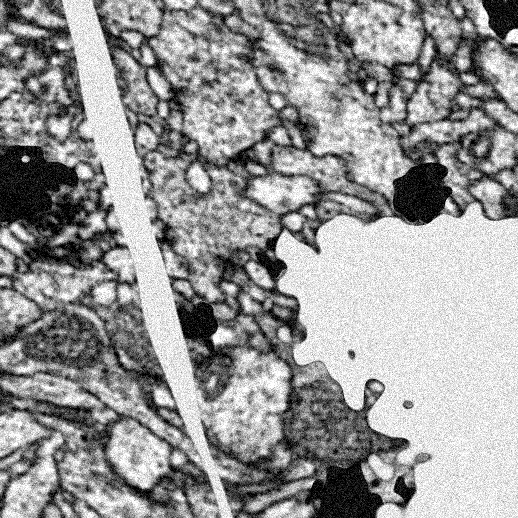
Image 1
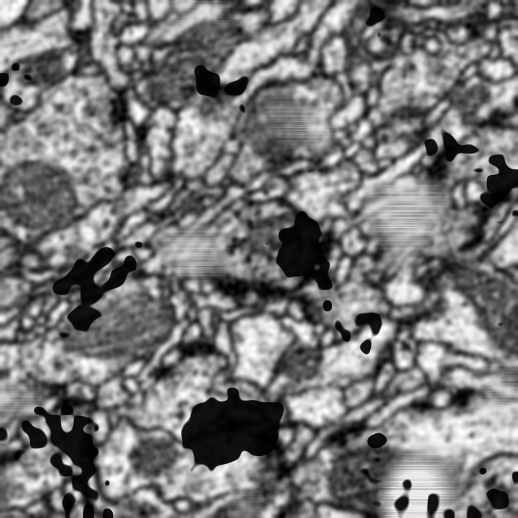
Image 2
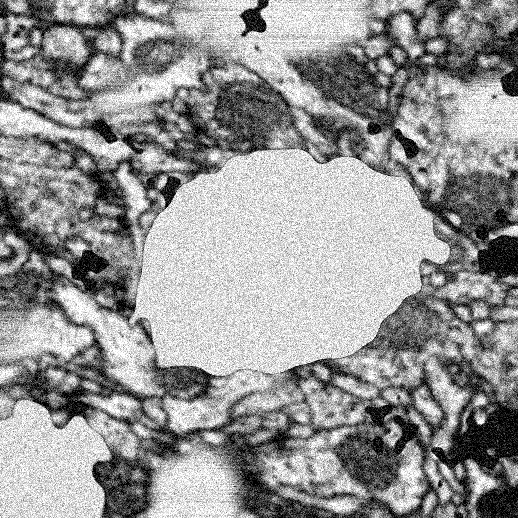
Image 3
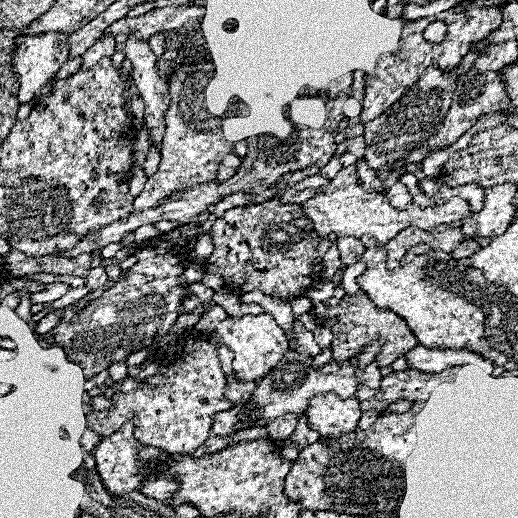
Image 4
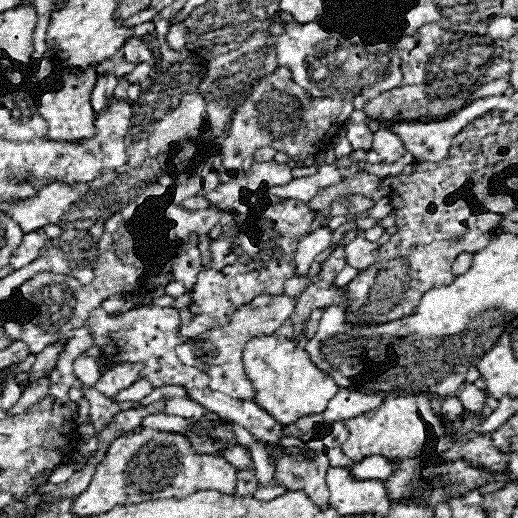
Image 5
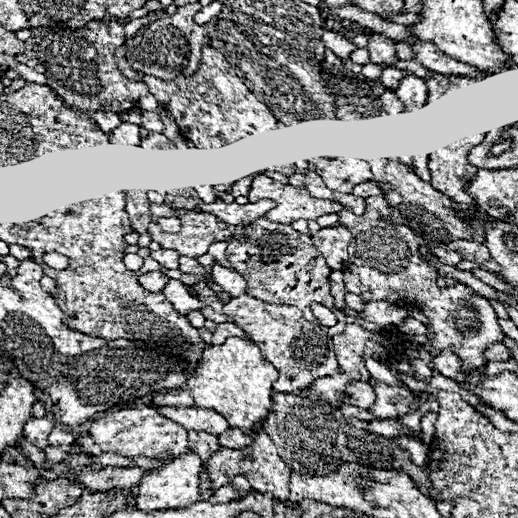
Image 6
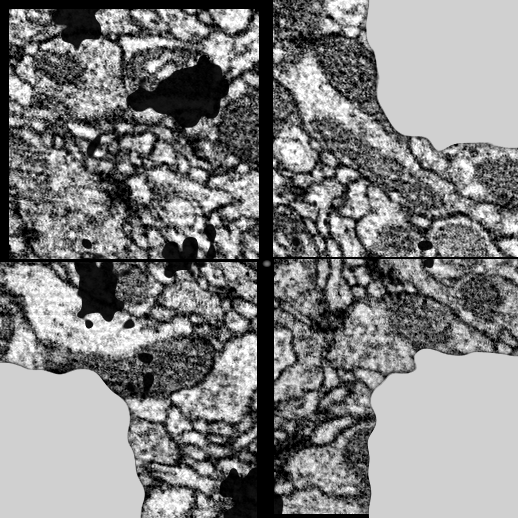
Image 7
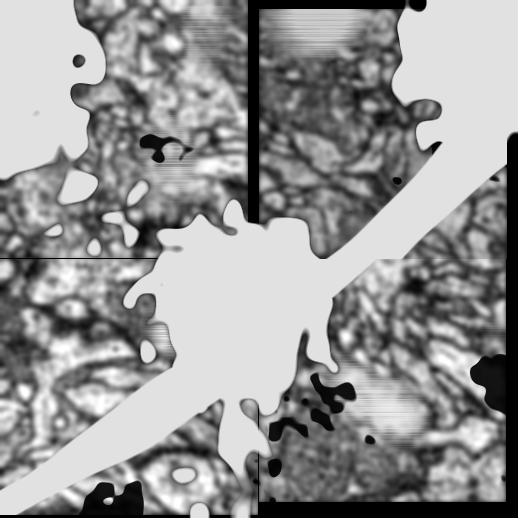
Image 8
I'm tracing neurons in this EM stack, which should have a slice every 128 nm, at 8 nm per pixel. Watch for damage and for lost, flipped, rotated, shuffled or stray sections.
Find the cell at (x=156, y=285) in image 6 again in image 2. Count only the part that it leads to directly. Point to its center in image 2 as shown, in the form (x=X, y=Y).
(x=352, y=243)

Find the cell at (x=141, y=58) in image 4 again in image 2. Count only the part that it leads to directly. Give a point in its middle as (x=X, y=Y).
(x=157, y=131)

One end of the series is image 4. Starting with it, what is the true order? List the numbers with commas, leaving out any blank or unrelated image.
4, 2, 3, 7, 5, 6, 8, 1

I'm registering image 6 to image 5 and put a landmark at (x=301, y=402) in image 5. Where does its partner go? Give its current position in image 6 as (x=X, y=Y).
(x=222, y=401)

